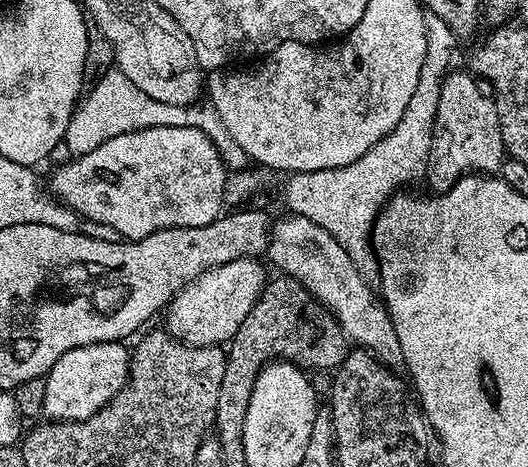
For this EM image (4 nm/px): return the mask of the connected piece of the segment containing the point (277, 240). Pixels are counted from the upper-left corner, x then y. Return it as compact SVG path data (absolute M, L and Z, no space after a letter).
M300 214L286 217L276 226L274 223L266 257L271 257L283 269L280 271L284 275L296 278L300 284L308 287L316 300L334 314L339 329L344 330L356 347L377 351L388 363L398 363L403 353L395 325L391 322L388 307L380 299L380 303L375 299L371 291L372 283L351 263L345 248L341 248L341 244L337 244L337 240L333 240L325 228Z

